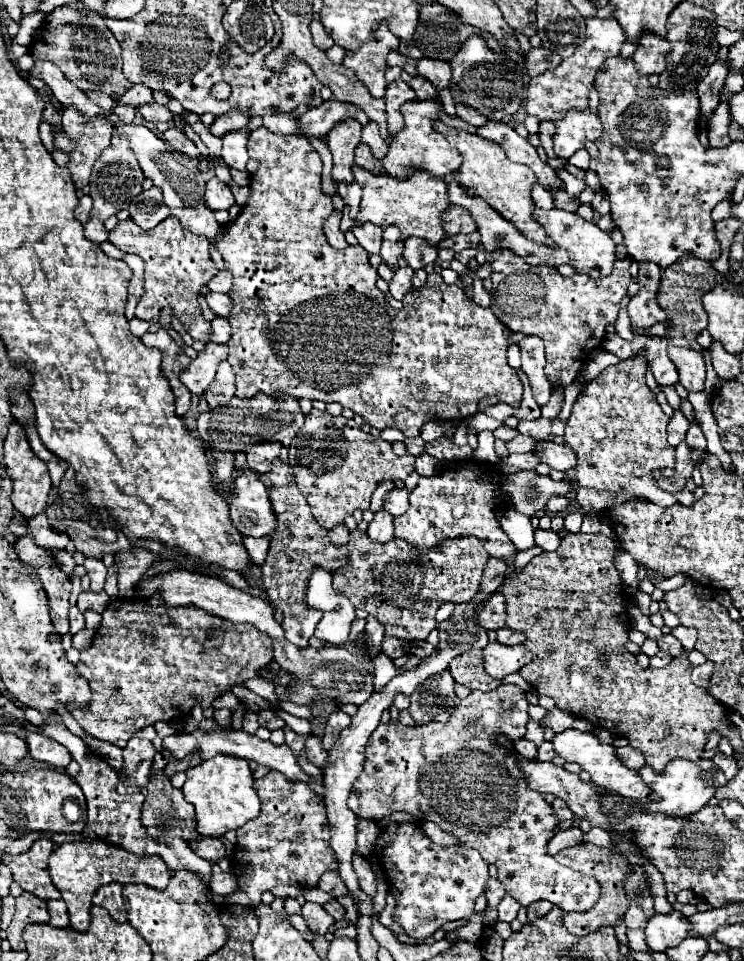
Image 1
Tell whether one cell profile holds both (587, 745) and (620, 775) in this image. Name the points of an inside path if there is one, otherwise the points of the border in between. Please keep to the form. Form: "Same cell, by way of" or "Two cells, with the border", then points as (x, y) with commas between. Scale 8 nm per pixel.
Same cell, by way of (604, 762)

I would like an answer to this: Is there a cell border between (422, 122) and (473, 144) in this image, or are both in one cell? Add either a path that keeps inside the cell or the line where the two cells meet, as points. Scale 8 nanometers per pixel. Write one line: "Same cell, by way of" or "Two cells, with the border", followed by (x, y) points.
Two cells, with the border (439, 119), (433, 121), (434, 130), (439, 132), (447, 140), (447, 143), (450, 143), (450, 146), (459, 152), (463, 161)

